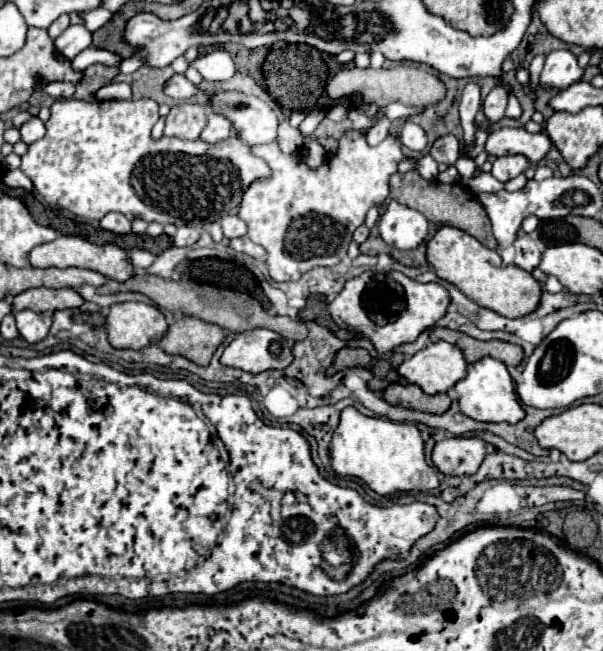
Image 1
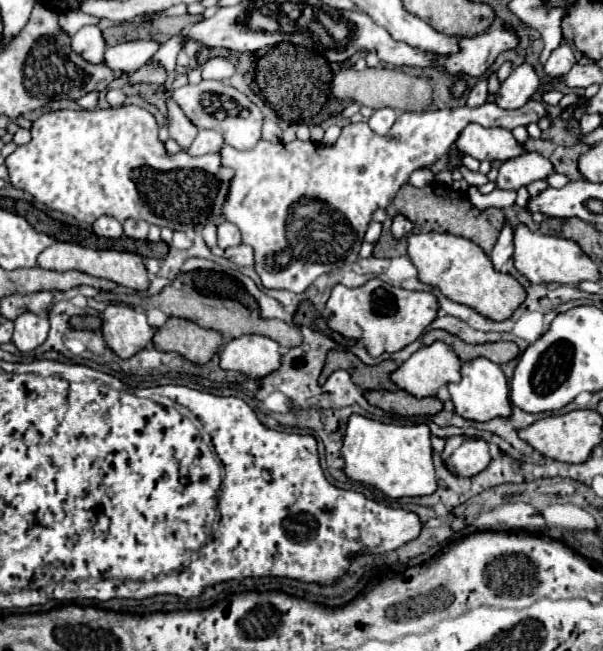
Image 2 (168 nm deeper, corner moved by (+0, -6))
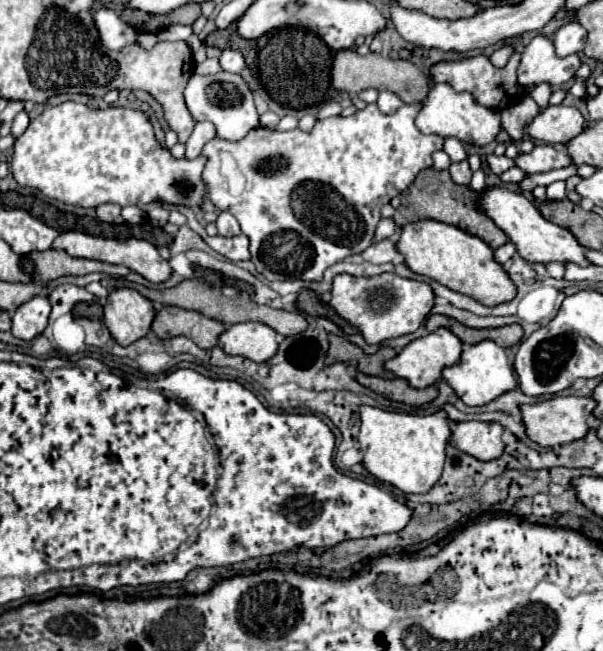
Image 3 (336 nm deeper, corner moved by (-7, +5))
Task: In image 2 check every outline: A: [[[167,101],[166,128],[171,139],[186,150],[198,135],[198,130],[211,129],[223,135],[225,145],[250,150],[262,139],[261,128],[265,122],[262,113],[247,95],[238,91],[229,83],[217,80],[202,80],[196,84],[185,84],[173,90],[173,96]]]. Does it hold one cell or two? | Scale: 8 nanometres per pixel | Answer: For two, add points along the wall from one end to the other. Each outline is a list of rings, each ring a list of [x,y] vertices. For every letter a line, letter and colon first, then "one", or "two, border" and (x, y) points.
A: two, border (171, 98), (183, 113), (198, 129)

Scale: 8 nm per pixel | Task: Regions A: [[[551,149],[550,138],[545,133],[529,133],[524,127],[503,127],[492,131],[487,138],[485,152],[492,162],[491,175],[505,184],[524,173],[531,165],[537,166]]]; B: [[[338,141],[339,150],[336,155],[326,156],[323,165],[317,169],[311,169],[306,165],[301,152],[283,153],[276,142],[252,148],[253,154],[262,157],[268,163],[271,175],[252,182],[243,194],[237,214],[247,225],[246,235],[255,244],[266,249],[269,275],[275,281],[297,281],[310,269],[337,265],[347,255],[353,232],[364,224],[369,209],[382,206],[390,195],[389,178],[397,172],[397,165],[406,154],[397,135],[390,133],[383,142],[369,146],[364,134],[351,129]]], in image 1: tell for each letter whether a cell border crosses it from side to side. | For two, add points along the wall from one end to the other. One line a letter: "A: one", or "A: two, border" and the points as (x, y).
A: two, border (493, 158), (505, 154), (521, 154), (531, 164)
B: one

